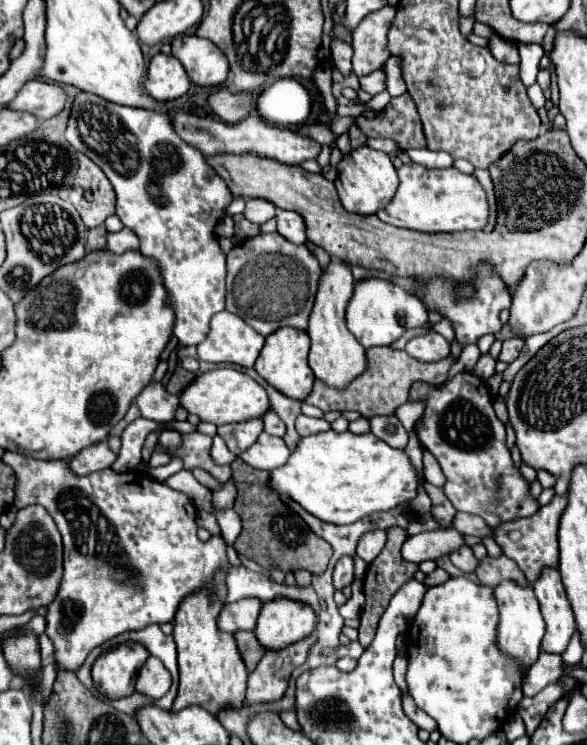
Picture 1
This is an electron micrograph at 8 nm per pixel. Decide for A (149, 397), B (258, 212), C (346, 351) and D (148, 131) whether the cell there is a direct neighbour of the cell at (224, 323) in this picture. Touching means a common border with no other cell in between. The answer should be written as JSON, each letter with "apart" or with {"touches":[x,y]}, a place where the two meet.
{"A":"apart","B":"apart","C":"apart","D":{"touches":[209,325]}}

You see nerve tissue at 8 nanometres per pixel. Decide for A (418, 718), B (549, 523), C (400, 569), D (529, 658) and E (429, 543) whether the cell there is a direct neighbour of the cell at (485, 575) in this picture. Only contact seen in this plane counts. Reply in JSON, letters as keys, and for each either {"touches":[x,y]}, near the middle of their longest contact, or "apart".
{"A":"apart","B":{"touches":[517,565]},"C":"apart","D":{"touches":[512,580]},"E":"apart"}

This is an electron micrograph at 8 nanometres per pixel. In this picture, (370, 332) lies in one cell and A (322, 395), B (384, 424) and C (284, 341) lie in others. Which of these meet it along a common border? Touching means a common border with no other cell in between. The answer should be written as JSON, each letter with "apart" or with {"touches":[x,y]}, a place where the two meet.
{"A":{"touches":[378,346]},"B":"apart","C":"apart"}

